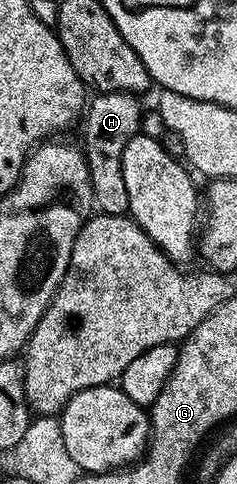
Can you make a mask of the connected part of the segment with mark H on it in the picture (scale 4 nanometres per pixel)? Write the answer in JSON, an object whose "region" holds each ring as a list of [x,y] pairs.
{"region":[[[98,92],[89,99],[88,105],[84,110],[84,121],[81,123],[81,126],[83,125],[82,140],[86,144],[86,146],[84,145],[84,153],[86,163],[88,164],[88,176],[92,184],[92,192],[94,193],[93,205],[104,214],[125,215],[130,208],[128,204],[128,187],[124,184],[122,157],[124,156],[124,148],[128,144],[128,140],[136,137],[141,128],[144,106],[141,106],[138,101],[140,101],[140,98],[137,94],[129,94],[128,92]]]}

